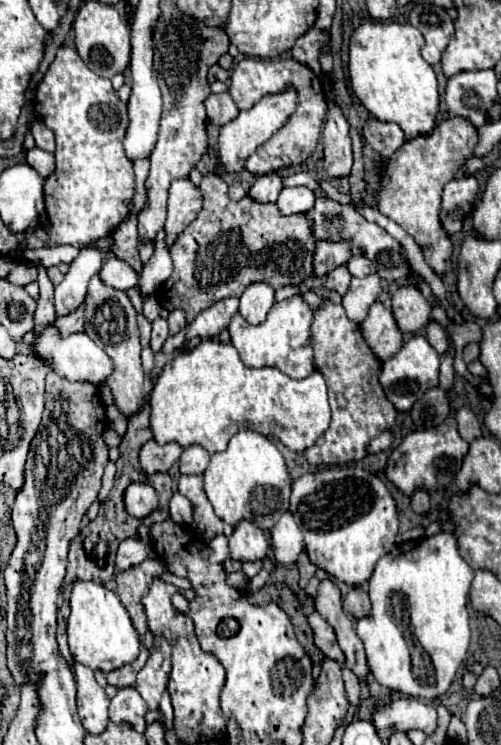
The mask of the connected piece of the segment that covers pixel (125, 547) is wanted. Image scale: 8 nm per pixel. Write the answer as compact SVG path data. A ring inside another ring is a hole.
M134 538L124 540L116 552L116 568L126 570L130 566L140 564L146 558L146 548L148 544L144 540L134 540Z

